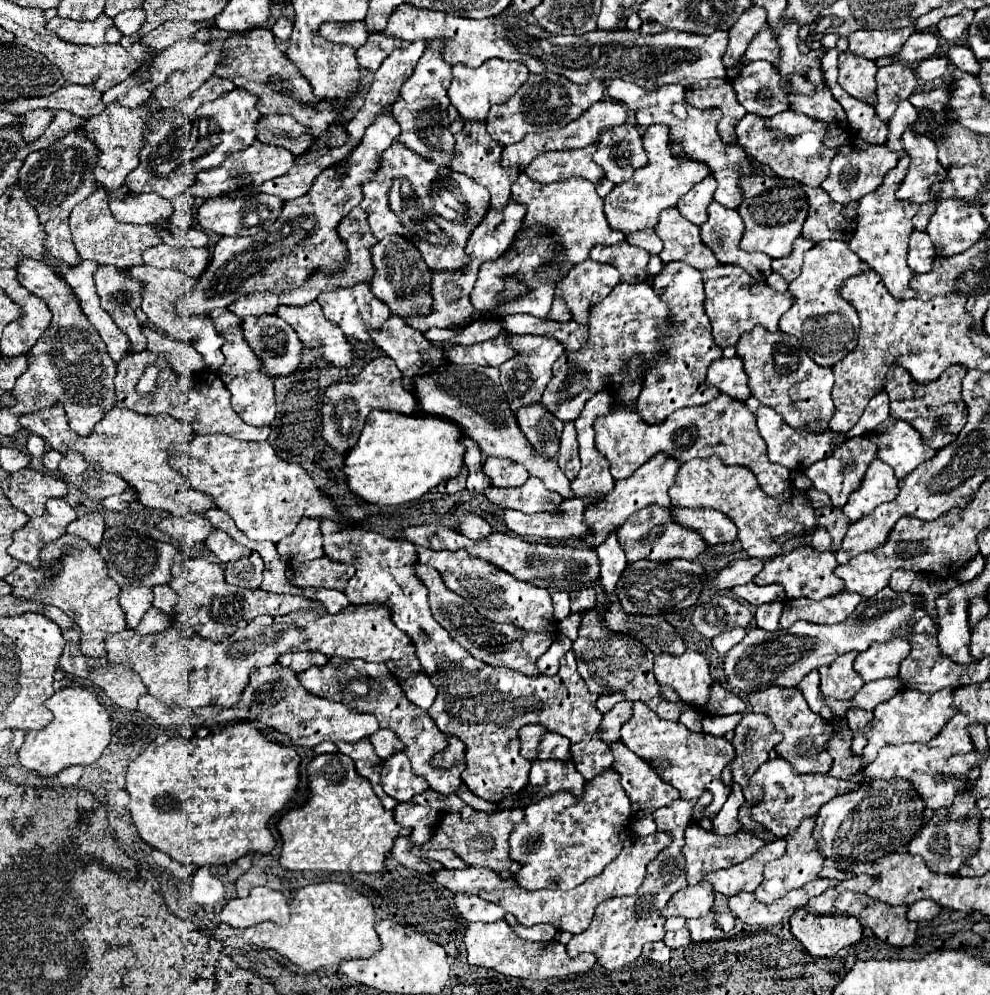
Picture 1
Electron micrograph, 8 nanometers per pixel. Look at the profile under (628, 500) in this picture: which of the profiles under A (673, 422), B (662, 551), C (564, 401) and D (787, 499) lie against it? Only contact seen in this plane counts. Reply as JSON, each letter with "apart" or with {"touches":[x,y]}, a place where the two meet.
{"A":{"touches":[648,460]},"B":{"touches":[641,509]},"C":"apart","D":{"touches":[672,484]}}

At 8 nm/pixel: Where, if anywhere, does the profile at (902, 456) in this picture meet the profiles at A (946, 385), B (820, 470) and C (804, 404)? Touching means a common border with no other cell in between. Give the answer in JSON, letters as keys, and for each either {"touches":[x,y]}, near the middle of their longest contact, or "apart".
{"A":{"touches":[915,430]},"B":{"touches":[874,443]},"C":"apart"}

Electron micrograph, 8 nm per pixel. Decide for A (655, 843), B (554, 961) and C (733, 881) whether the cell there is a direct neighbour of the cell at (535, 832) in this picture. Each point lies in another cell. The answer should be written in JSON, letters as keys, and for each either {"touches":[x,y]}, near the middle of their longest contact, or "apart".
{"A":{"touches":[583,881]},"B":"apart","C":"apart"}

